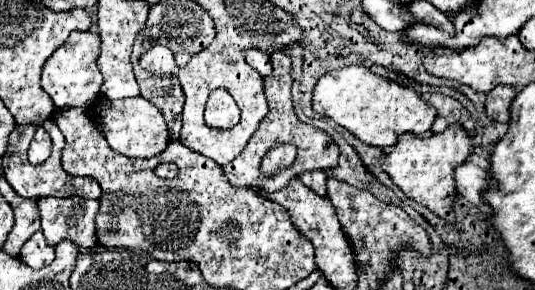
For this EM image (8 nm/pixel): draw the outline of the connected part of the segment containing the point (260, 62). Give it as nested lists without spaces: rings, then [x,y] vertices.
[[[248,50],[246,52],[246,62],[262,76],[262,78],[268,78],[272,74],[272,62],[268,56],[264,56],[262,52],[258,50]]]

